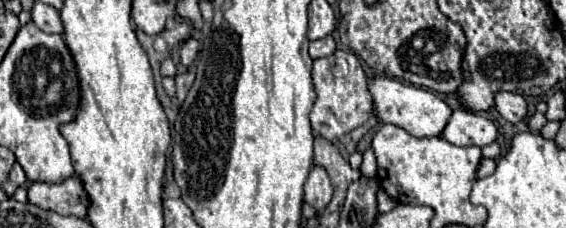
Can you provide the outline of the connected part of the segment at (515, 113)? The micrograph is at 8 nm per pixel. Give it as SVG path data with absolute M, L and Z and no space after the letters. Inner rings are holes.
M498 92L494 96L494 104L496 104L496 110L500 112L502 118L506 118L508 122L516 124L520 120L526 118L526 100L520 96L520 94L514 94L514 92Z

